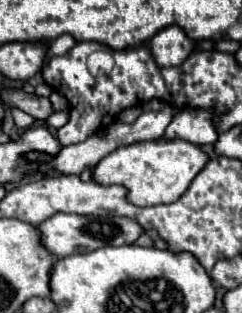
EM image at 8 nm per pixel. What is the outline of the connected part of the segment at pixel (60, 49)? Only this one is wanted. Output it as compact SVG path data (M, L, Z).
M60 35L58 39L54 39L52 43L50 43L50 47L48 47L48 57L46 59L50 59L50 57L54 57L54 55L64 55L70 47L74 47L74 37L72 35Z

